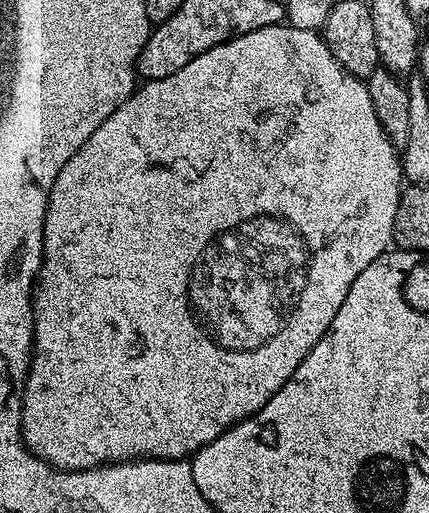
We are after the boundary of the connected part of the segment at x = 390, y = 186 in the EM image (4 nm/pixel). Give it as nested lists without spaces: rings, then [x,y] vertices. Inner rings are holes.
[[[278,25],[278,26],[275,26],[275,27],[264,27],[264,28],[263,28],[263,29],[255,29],[255,33],[243,33],[243,34],[242,34],[242,35],[237,35],[237,36],[236,36],[236,37],[234,37],[234,38],[233,38],[233,39],[228,39],[228,40],[227,40],[227,41],[223,41],[223,42],[222,42],[222,43],[220,43],[220,44],[219,44],[219,45],[215,45],[215,46],[214,46],[214,47],[212,47],[212,48],[211,48],[211,49],[207,49],[207,53],[199,53],[199,57],[191,57],[191,61],[187,61],[187,65],[183,65],[183,69],[179,69],[179,70],[177,70],[177,71],[176,71],[176,73],[171,73],[171,77],[159,77],[159,78],[158,78],[158,79],[151,79],[151,80],[148,80],[148,81],[145,81],[145,82],[142,82],[142,83],[141,83],[141,84],[140,84],[140,86],[138,86],[138,87],[137,87],[137,88],[136,88],[136,90],[134,90],[134,92],[133,92],[133,94],[132,94],[132,95],[130,95],[130,96],[129,96],[129,98],[128,98],[128,99],[125,99],[125,100],[124,100],[124,101],[123,101],[123,105],[119,105],[119,109],[115,109],[115,113],[111,113],[111,117],[107,117],[107,121],[103,121],[103,125],[99,125],[99,129],[95,129],[95,133],[91,133],[91,137],[87,137],[87,141],[86,141],[86,142],[85,142],[85,143],[84,143],[84,145],[83,145],[83,146],[82,146],[82,147],[81,147],[81,148],[79,148],[79,149],[78,149],[78,151],[77,151],[77,152],[76,152],[76,153],[75,153],[75,154],[73,154],[73,156],[72,156],[72,157],[71,157],[71,158],[70,158],[70,159],[69,159],[69,160],[68,160],[68,161],[67,161],[67,165],[63,165],[63,169],[62,169],[62,170],[61,170],[61,172],[60,172],[60,173],[59,173],[59,177],[55,177],[55,181],[54,181],[54,182],[53,182],[53,184],[52,184],[52,185],[51,185],[51,193],[50,193],[50,194],[49,194],[49,208],[47,208],[47,209],[46,209],[46,211],[45,211],[45,224],[44,224],[44,225],[43,225],[43,261],[42,261],[42,262],[41,262],[41,271],[40,271],[40,272],[39,272],[39,273],[38,273],[38,275],[37,275],[37,281],[36,281],[36,283],[34,283],[34,284],[33,284],[33,358],[32,358],[32,359],[30,359],[30,361],[29,361],[29,375],[28,375],[28,376],[27,376],[27,377],[26,377],[26,378],[25,378],[25,394],[24,394],[24,395],[22,395],[22,396],[21,396],[21,426],[22,426],[22,428],[25,428],[25,429],[29,429],[29,427],[33,427],[33,443],[32,443],[32,439],[31,439],[31,450],[32,450],[32,452],[33,452],[33,455],[34,455],[34,456],[35,456],[35,457],[39,457],[39,458],[40,458],[40,459],[41,459],[41,460],[43,460],[43,461],[44,461],[44,462],[45,462],[45,463],[50,463],[50,465],[51,465],[51,466],[52,466],[52,467],[58,467],[58,468],[59,468],[59,470],[61,470],[61,471],[86,471],[86,470],[87,470],[87,469],[91,469],[91,468],[92,468],[92,467],[104,467],[104,466],[106,466],[106,465],[108,465],[108,464],[110,464],[110,463],[132,463],[132,462],[133,462],[133,460],[134,460],[134,459],[183,459],[183,460],[188,460],[188,459],[189,459],[189,458],[190,458],[190,457],[192,457],[192,456],[194,456],[194,455],[196,455],[196,453],[197,453],[197,450],[199,450],[199,449],[200,449],[200,448],[201,448],[201,447],[202,447],[202,446],[203,446],[203,445],[207,445],[207,444],[208,444],[208,443],[210,443],[210,442],[211,442],[211,441],[215,441],[215,437],[219,437],[219,436],[220,436],[220,435],[222,435],[222,433],[223,433],[223,432],[225,432],[225,430],[226,430],[226,429],[228,429],[228,428],[229,428],[229,427],[234,427],[234,426],[235,426],[235,425],[236,425],[236,424],[237,424],[237,423],[242,423],[242,422],[243,422],[243,421],[244,421],[244,419],[246,419],[246,418],[247,418],[247,416],[248,416],[248,415],[253,415],[253,414],[254,414],[254,413],[256,413],[256,412],[257,412],[257,411],[258,411],[258,410],[259,410],[259,409],[263,409],[263,405],[267,405],[267,401],[268,401],[268,400],[269,400],[269,398],[271,398],[271,397],[272,397],[272,395],[274,395],[274,394],[275,394],[275,393],[279,393],[279,389],[283,389],[283,385],[287,385],[287,381],[288,381],[288,380],[289,380],[289,378],[290,378],[290,377],[292,377],[292,376],[293,376],[293,374],[294,374],[294,373],[295,373],[295,369],[299,369],[299,365],[303,365],[303,357],[307,357],[307,353],[311,353],[311,349],[315,349],[315,345],[319,345],[319,341],[320,341],[320,340],[321,340],[321,338],[322,338],[322,337],[323,337],[323,333],[327,333],[327,329],[331,329],[331,321],[335,321],[335,313],[339,313],[339,305],[343,305],[343,301],[344,301],[344,299],[346,299],[346,297],[347,297],[347,289],[351,289],[351,285],[355,285],[355,277],[359,277],[359,273],[363,273],[363,269],[367,269],[367,265],[371,265],[371,261],[375,261],[375,260],[376,260],[376,259],[377,259],[377,258],[379,258],[379,256],[380,256],[380,255],[384,255],[384,254],[385,254],[385,252],[386,252],[386,251],[388,251],[388,250],[390,250],[390,247],[391,247],[391,244],[392,244],[392,243],[393,243],[393,230],[394,230],[394,229],[395,229],[395,217],[396,217],[396,216],[397,216],[397,214],[398,214],[398,213],[399,213],[399,201],[400,201],[400,200],[401,200],[401,193],[402,193],[402,190],[403,190],[403,176],[402,176],[402,173],[401,173],[401,160],[400,160],[400,158],[399,158],[399,151],[398,151],[398,148],[396,148],[396,147],[394,147],[394,146],[393,146],[393,142],[392,142],[392,141],[390,141],[390,140],[389,140],[389,138],[388,138],[388,137],[387,137],[387,133],[383,133],[383,125],[379,125],[379,117],[375,117],[375,107],[374,107],[374,106],[373,106],[373,105],[371,105],[371,93],[367,93],[367,89],[366,89],[366,88],[365,88],[365,84],[364,84],[364,82],[362,82],[362,80],[359,80],[359,79],[357,79],[357,78],[356,78],[356,77],[355,77],[355,76],[353,76],[353,75],[352,75],[352,74],[351,74],[351,73],[347,73],[347,72],[346,72],[346,71],[344,71],[344,69],[342,69],[342,68],[341,68],[341,66],[340,66],[340,65],[339,65],[339,61],[335,61],[335,57],[334,57],[334,56],[333,56],[333,54],[332,54],[332,53],[331,53],[331,49],[330,49],[330,48],[329,48],[329,46],[327,46],[327,45],[326,45],[326,43],[325,43],[325,40],[324,40],[324,38],[322,38],[322,36],[321,36],[321,35],[320,35],[320,34],[318,34],[318,32],[317,32],[317,31],[308,31],[308,30],[307,30],[307,29],[299,29],[299,28],[295,28],[295,27],[292,27],[292,26],[290,26],[290,25]]]

